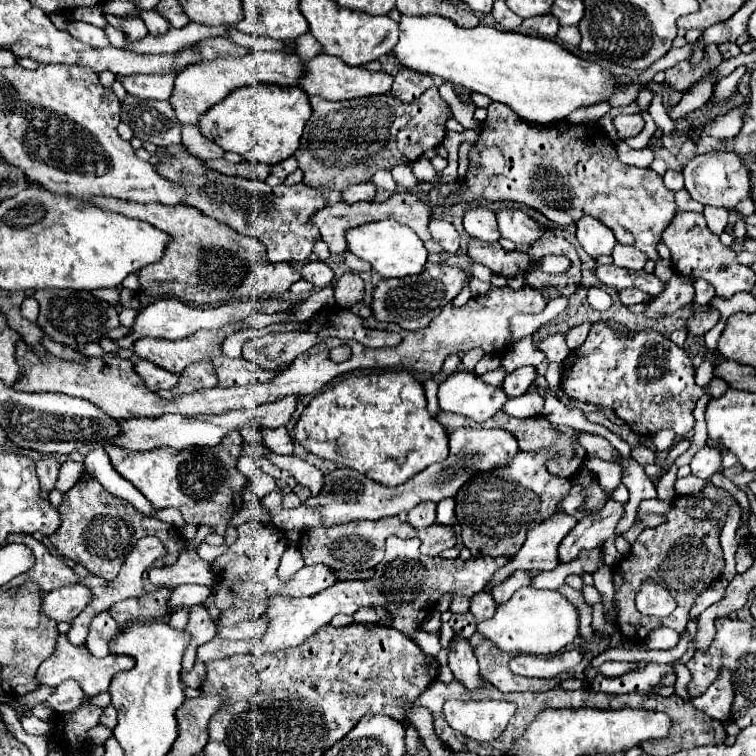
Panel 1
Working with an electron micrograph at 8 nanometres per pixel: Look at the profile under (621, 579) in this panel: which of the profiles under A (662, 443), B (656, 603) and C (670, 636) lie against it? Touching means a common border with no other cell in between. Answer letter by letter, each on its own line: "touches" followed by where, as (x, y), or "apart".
A: apart
B: touches (665, 589)
C: touches (660, 627)

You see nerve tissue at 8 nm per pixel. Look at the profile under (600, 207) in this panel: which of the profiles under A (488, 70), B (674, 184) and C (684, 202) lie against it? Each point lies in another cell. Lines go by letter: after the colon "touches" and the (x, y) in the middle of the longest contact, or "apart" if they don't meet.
A: touches (512, 109)
B: touches (666, 185)
C: touches (675, 202)

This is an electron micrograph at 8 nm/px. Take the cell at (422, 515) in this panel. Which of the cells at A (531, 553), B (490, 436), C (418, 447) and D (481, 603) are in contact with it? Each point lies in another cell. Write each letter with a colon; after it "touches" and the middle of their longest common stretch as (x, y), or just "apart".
A: apart
B: touches (422, 501)
C: apart
D: apart

